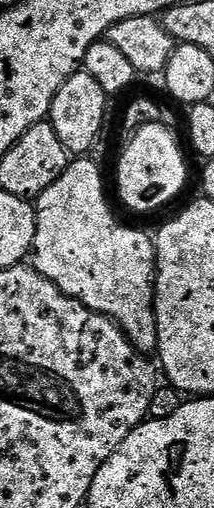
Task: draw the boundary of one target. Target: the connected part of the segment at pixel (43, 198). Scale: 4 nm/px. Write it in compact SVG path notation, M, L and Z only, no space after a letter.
M80 156L75 160L69 161L66 172L62 172L62 176L58 176L58 180L54 180L54 184L50 184L50 188L46 188L46 192L42 192L34 199L36 207L36 235L34 236L30 262L31 265L36 267L38 273L46 276L46 280L53 282L62 292L66 292L74 300L86 304L94 312L105 314L106 317L112 319L123 330L130 341L135 344L136 349L141 354L151 355L156 350L156 345L158 344L158 328L156 327L156 243L151 233L147 234L144 230L135 230L132 226L123 226L112 215L112 206L108 203L108 190L104 187L104 174L100 171L99 164L91 162L90 159L91 157L88 156Z

